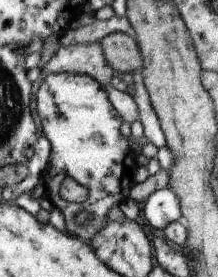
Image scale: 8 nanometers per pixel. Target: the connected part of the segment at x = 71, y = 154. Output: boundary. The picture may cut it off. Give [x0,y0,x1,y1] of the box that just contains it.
[36,72,137,242]

